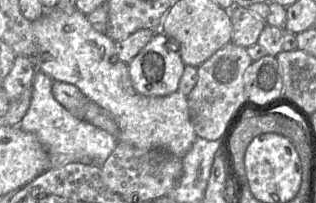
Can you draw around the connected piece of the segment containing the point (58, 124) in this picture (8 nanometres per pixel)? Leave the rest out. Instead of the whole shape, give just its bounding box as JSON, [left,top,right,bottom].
[20,70,117,167]

